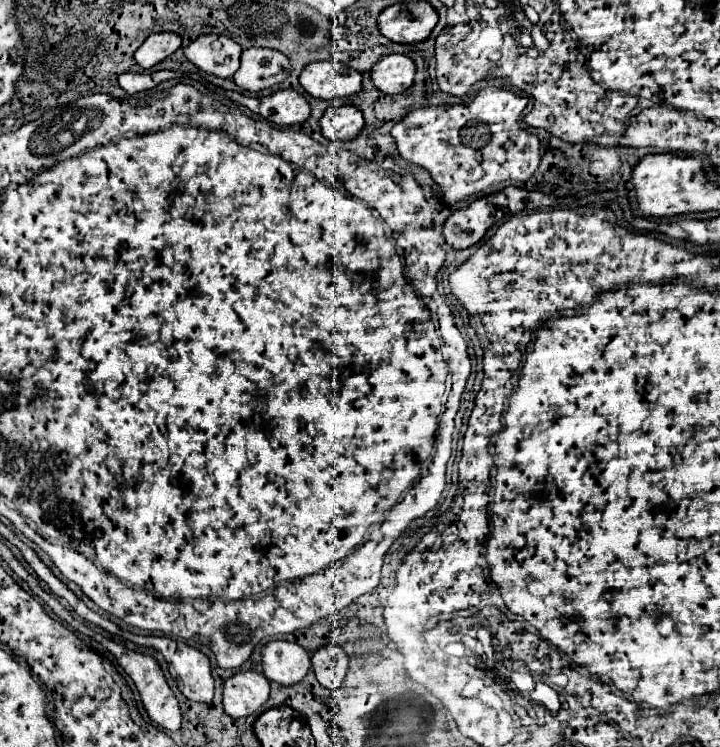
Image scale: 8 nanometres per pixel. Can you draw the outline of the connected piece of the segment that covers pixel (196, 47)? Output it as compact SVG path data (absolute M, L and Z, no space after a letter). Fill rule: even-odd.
M201 35L185 49L185 57L209 75L231 79L239 69L241 47L223 35Z

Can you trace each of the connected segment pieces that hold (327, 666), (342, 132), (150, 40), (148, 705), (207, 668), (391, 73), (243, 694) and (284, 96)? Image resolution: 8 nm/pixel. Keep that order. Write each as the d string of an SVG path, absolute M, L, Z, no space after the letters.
M323 645L319 647L313 657L313 671L317 675L317 681L327 689L337 689L349 669L349 657L339 645Z
M353 105L329 107L321 119L321 129L329 139L347 141L355 139L363 129L363 113Z
M155 33L145 39L145 43L135 51L135 61L143 69L151 69L181 47L181 37L177 33Z
M95 635L95 639L99 643L103 643L119 661L119 665L125 669L125 673L133 679L139 695L141 695L141 701L143 701L143 707L147 711L147 715L159 725L163 727L165 731L177 731L181 727L181 709L179 709L179 703L173 695L173 691L169 689L163 673L161 673L161 667L157 665L157 661L151 657L151 655L143 655L139 651L131 651L131 649L125 649L123 645L117 645L113 643L111 639L105 639L101 635Z
M131 633L131 641L137 646L157 649L169 663L169 673L175 679L179 691L197 703L213 701L213 677L209 657L183 641L167 637L143 636Z
M387 55L371 71L373 85L383 93L403 93L413 85L415 63L407 55Z
M255 671L235 673L225 681L223 707L233 719L255 713L269 699L269 681Z
M283 89L263 99L243 95L241 105L249 107L253 113L261 115L263 119L275 125L283 125L283 127L305 123L311 115L311 107L305 101L305 97L293 89Z

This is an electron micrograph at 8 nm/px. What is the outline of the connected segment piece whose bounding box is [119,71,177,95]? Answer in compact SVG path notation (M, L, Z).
M159 71L159 73L123 73L119 75L119 87L125 89L129 95L153 89L157 83L177 77L175 71Z

